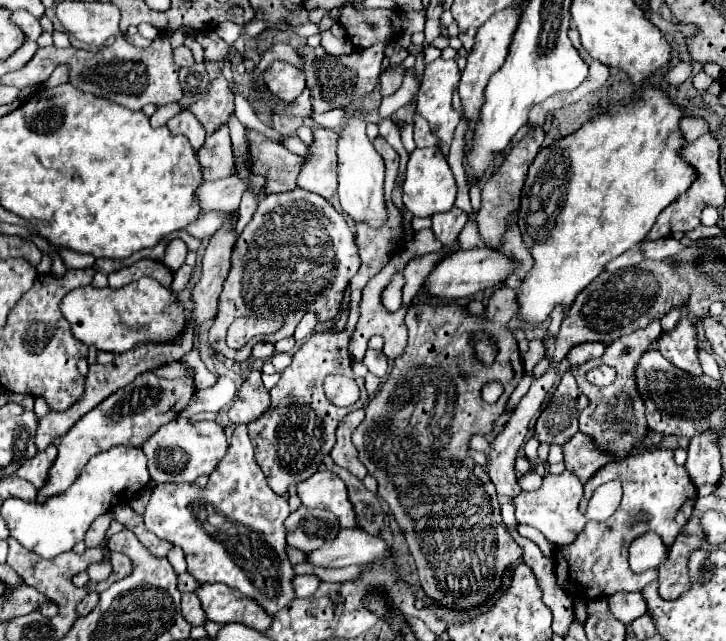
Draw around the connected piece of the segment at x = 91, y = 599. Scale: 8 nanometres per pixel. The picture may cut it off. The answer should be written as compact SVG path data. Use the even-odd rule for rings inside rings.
M90 591L90 593L82 599L82 603L78 605L78 615L88 615L88 611L92 611L96 603L98 603L98 593L96 593L96 591Z

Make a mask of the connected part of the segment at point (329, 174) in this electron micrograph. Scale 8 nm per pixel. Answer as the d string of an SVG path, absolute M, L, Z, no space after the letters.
M316 127L314 143L308 145L308 155L304 157L298 187L330 199L336 193L336 131Z

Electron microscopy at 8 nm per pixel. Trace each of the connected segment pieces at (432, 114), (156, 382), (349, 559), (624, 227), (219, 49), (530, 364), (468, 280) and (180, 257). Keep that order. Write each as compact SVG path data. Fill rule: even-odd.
M438 57L436 61L426 65L426 71L424 71L424 77L422 77L422 85L420 85L420 91L418 91L416 111L430 123L434 135L438 135L440 151L444 155L448 155L448 147L450 147L454 129L456 129L456 125L460 121L460 115L452 109L452 93L454 93L458 81L460 81L460 69L456 65L456 59Z
M154 373L138 375L130 385L114 391L108 399L104 399L96 409L88 411L84 419L76 421L70 431L62 437L58 445L58 457L52 463L46 483L42 489L38 489L36 503L44 503L48 497L66 491L80 475L82 467L88 463L90 457L108 451L116 445L130 445L140 447L156 427L162 427L164 423L178 417L178 413L186 407L194 393L194 381L192 379L162 379ZM176 407L176 413L174 413Z
M340 529L336 539L326 541L320 549L306 555L306 563L314 567L348 567L362 565L372 559L386 559L390 547L378 536L362 529Z
M644 87L642 101L636 105L616 105L610 115L588 121L576 133L540 149L536 163L532 163L528 171L518 213L518 229L524 245L534 257L534 267L526 273L518 293L520 321L540 325L550 317L556 305L566 311L576 295L604 271L606 263L640 243L640 239L652 229L652 223L656 223L660 211L692 185L696 171L680 159L684 139L678 123L682 113L684 109L672 105L662 91Z
M215 31L198 33L196 40L204 48L204 62L217 63L226 55L229 45Z
M540 339L530 341L530 349L528 349L528 353L522 357L522 361L524 361L524 369L530 373L530 371L534 369L534 365L544 357L544 353L546 353L546 349L544 349L544 345L542 345Z
M474 247L468 251L456 251L448 257L444 257L426 277L424 281L424 291L442 299L466 299L476 295L478 291L484 289L494 289L500 283L504 283L508 279L508 275L512 273L512 269L518 263L512 263L506 255L502 255L502 251L492 251L488 247Z
M174 239L170 241L170 245L166 247L166 253L164 253L164 259L162 263L170 269L170 271L176 271L180 265L184 265L184 259L188 255L188 247L182 239Z

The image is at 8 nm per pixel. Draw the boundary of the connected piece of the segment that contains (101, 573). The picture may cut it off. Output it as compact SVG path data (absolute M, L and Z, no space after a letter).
M104 560L98 563L93 563L86 569L90 581L93 581L95 583L107 579L111 573L111 570L112 568L110 561Z

